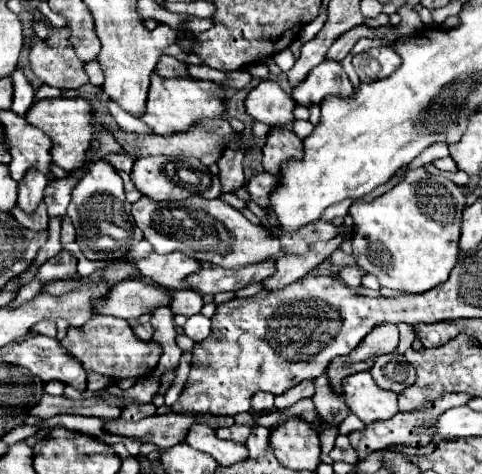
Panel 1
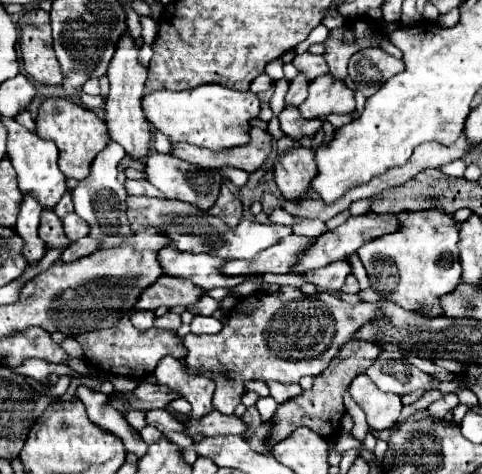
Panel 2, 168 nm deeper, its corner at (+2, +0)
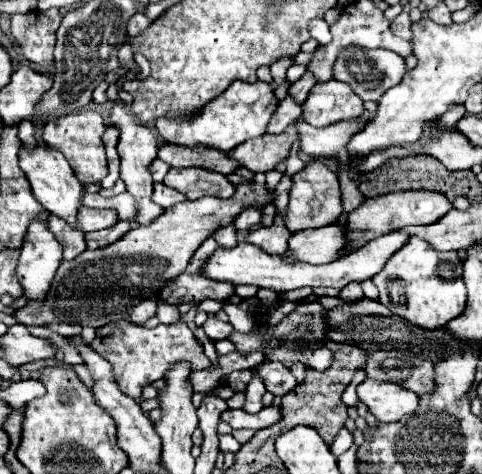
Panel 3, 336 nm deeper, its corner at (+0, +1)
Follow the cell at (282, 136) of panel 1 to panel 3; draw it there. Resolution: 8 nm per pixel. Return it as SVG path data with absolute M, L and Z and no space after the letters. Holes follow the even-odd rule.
M308 162L298 174L292 176L290 204L284 214L290 232L334 224L340 214L342 214L342 202L340 202L338 178L328 166L324 166L322 162Z

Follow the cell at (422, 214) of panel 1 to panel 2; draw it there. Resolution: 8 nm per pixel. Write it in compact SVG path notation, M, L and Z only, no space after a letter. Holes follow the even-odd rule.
M436 211L400 213L402 229L394 235L384 235L358 249L358 257L368 271L370 287L386 301L402 307L404 311L422 317L440 317L444 309L440 297L452 293L460 283L458 261L458 225L454 217L444 217Z

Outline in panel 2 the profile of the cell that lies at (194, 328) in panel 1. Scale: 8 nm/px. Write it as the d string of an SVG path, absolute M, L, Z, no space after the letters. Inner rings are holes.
M196 315L190 327L192 327L194 333L218 333L218 331L222 329L222 321L214 319L214 317L202 317L202 315Z

